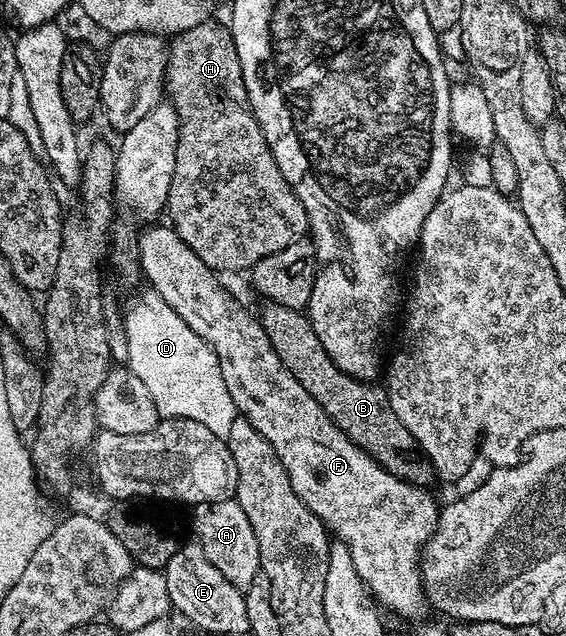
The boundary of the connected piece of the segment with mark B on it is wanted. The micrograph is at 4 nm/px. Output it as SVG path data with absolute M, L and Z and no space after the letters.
M269 302L261 306L262 325L280 362L284 362L292 378L296 378L296 382L300 382L300 386L304 386L304 390L308 390L308 394L312 394L312 398L320 402L324 414L332 418L334 425L381 468L388 470L388 474L396 474L396 478L419 486L435 483L430 459L422 453L416 438L408 434L408 426L404 426L404 422L396 418L396 410L392 410L385 387L378 382L357 380L344 374L344 370L340 370L340 366L336 366L332 358L328 358L328 350L320 346L320 338L316 338L316 330L312 330L310 317L305 311Z

